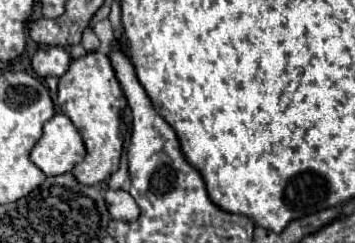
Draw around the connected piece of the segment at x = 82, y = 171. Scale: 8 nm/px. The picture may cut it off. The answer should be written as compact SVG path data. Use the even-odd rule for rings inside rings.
M92 51L86 53L84 57L72 59L70 69L60 77L58 101L62 101L62 111L76 125L76 129L80 131L86 143L86 157L82 163L74 167L72 173L84 185L100 185L118 169L118 161L124 147L124 133L126 133L126 125L122 119L126 97L120 89L120 83L116 79L108 55Z

